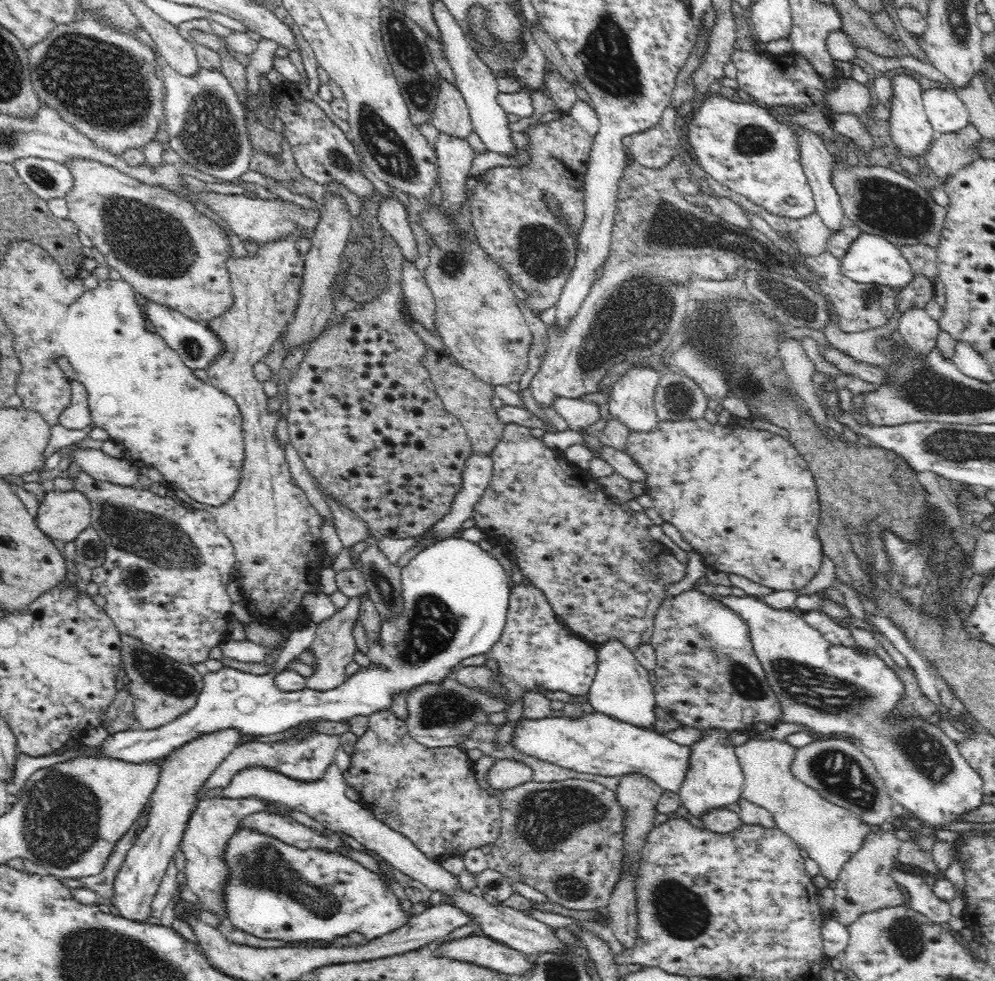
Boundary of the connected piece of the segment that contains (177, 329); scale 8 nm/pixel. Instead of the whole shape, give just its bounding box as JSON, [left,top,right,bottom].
[144,302,223,372]

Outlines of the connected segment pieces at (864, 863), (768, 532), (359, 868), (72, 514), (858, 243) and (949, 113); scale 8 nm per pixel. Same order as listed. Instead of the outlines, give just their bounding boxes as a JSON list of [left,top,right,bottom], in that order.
[[836,830,904,926],[625,420,823,591],[225,829,416,942],[35,490,92,542],[841,233,913,289],[924,88,971,132]]

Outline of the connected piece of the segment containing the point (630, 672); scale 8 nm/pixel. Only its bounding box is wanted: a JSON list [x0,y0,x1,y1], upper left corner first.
[587,641,660,733]

